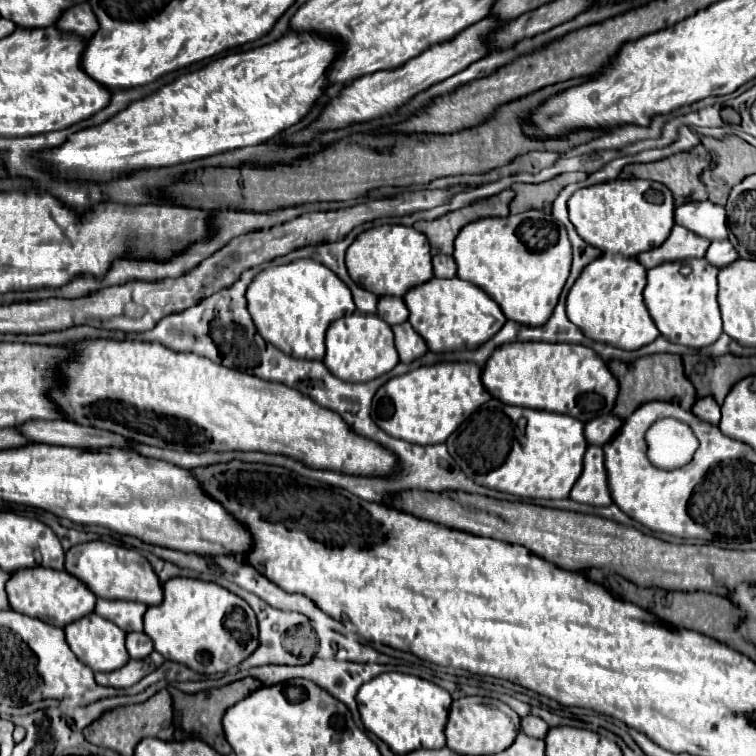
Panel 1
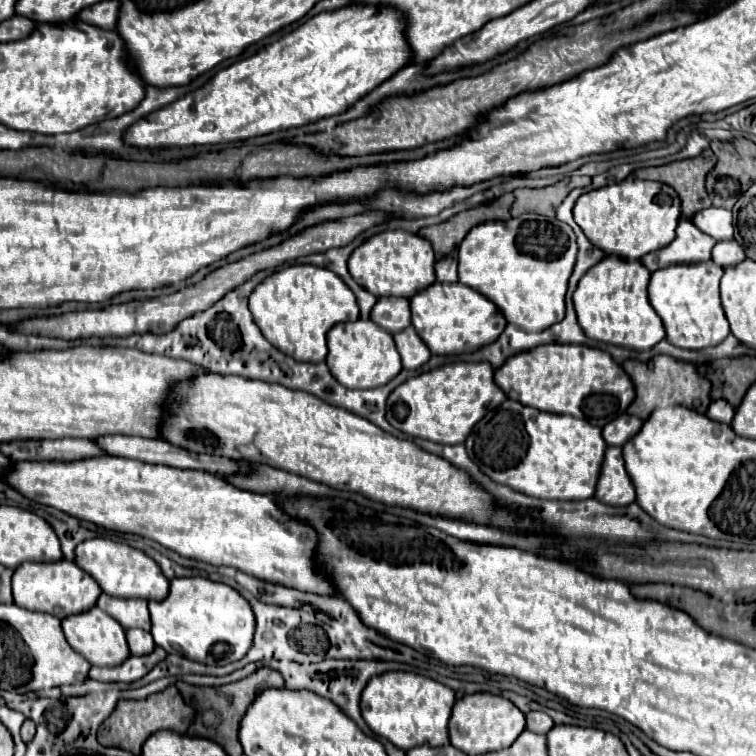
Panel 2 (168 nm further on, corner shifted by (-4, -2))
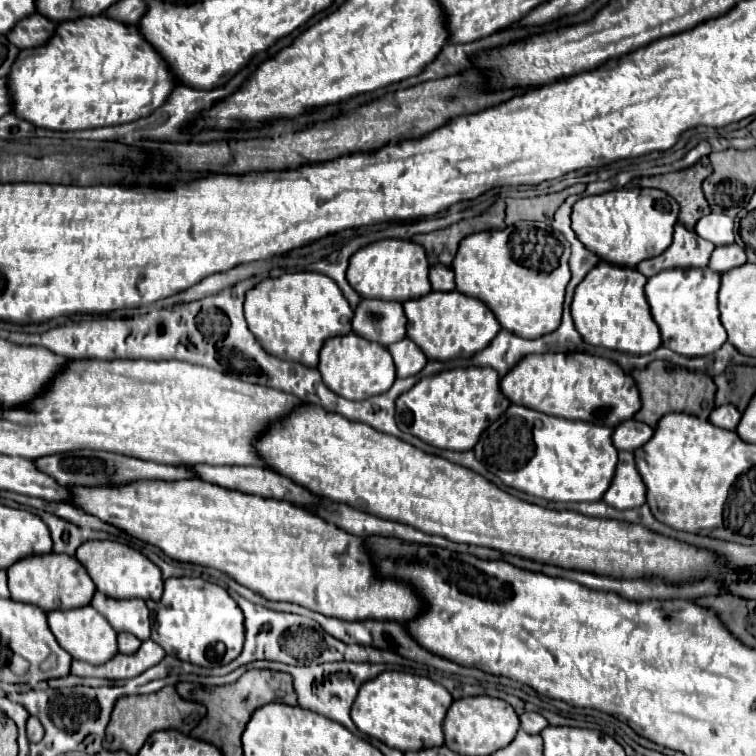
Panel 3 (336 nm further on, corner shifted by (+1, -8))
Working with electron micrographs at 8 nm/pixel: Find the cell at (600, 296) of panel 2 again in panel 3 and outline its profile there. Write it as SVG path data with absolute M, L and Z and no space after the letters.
M611 263L593 267L575 289L575 297L571 303L573 321L581 337L585 337L585 343L633 355L655 351L661 345L661 335L643 293L645 283L647 277L631 267L619 267Z

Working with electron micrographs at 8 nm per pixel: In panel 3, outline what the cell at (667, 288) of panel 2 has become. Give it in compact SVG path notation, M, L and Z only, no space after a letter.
M709 267L703 269L669 269L653 275L645 285L645 295L651 305L651 315L659 325L663 345L685 357L701 357L717 351L725 341L727 333L719 319L717 291L719 273Z

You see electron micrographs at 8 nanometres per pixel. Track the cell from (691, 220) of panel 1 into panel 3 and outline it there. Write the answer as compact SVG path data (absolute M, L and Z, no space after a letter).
M723 213L705 215L699 219L695 231L713 245L727 245L735 241L735 221Z

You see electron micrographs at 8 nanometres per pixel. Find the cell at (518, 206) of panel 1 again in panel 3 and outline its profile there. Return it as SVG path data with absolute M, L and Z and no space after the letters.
M573 185L559 193L531 197L531 199L507 199L507 225L513 225L519 219L535 219L535 221L547 221L553 223L553 215L559 209L559 205L569 197L583 193L585 185Z

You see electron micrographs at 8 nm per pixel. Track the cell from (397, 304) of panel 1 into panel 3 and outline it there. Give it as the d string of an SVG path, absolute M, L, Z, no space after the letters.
M363 299L353 315L353 333L381 345L391 345L405 337L407 317L397 301Z

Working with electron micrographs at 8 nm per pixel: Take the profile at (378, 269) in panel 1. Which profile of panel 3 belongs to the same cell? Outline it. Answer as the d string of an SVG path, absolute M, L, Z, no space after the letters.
M383 239L361 247L351 259L347 269L349 285L365 299L385 299L385 301L407 301L423 297L431 291L429 283L429 263L425 249L413 241L405 239Z

